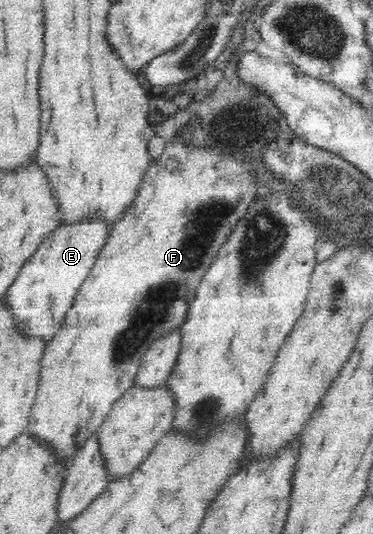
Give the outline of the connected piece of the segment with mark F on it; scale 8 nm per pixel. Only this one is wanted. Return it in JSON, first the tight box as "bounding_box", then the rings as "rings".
{"bounding_box":[28,140,256,464],"rings":[[[174,140],[167,142],[161,156],[150,162],[136,197],[112,224],[108,242],[76,294],[72,308],[58,332],[47,341],[41,364],[42,380],[28,430],[50,441],[60,456],[68,458],[69,464],[86,439],[99,430],[114,403],[135,385],[144,353],[152,343],[162,333],[185,322],[187,308],[204,273],[232,228],[246,216],[256,194],[256,166],[252,168],[252,162],[244,162],[218,147]]]}

